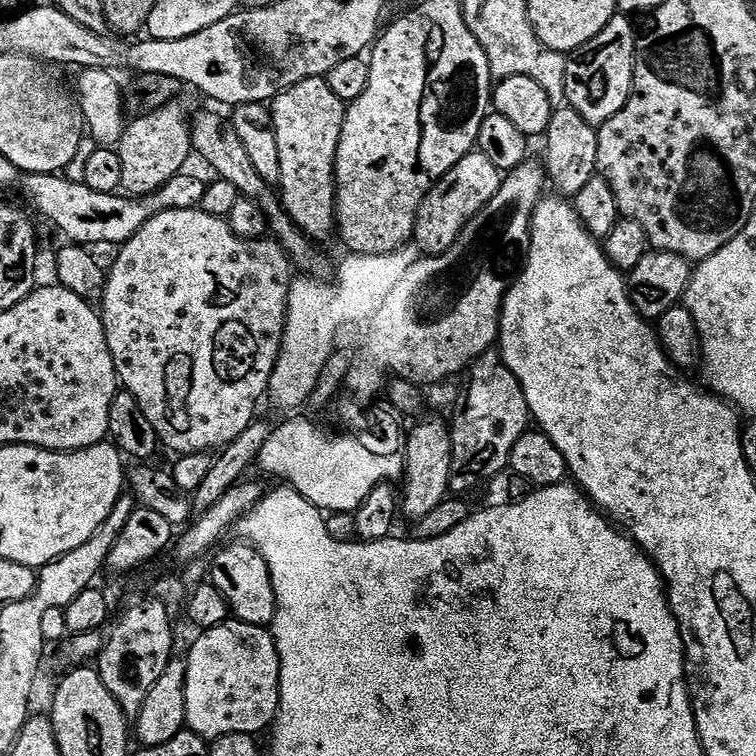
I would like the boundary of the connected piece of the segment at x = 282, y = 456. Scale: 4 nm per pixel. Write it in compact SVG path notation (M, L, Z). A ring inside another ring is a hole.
M292 420L281 428L273 427L269 440L262 446L258 464L270 475L277 476L280 479L277 481L301 492L317 508L332 508L336 514L348 508L348 504L356 504L364 492L370 492L368 484L380 476L376 460L372 460L360 444L352 444L352 440L339 440L336 434L323 432L318 425L303 424L300 420ZM352 468L360 468L360 476L352 476Z

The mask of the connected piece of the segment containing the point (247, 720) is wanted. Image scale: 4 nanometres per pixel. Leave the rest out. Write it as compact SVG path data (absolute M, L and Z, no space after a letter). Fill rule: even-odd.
M237 622L229 623L227 628L226 634L212 630L201 635L204 637L193 646L192 653L186 656L184 723L187 731L204 737L208 742L234 734L260 734L267 724L269 727L275 721L280 711L280 659L271 631Z

